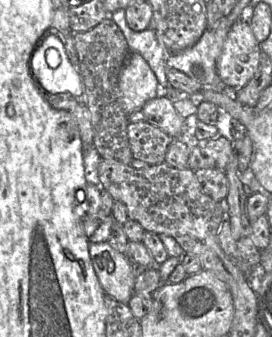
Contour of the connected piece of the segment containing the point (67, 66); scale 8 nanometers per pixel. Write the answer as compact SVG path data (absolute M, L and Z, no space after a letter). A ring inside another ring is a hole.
M47 33L34 50L30 59L30 69L42 91L52 94L71 94L73 97L83 95L81 77L68 59L63 42L53 33Z

